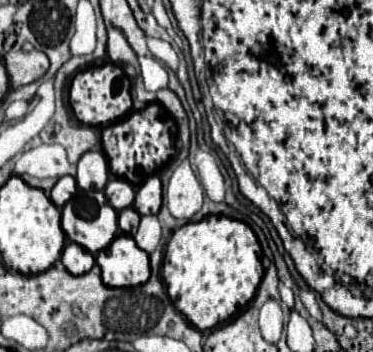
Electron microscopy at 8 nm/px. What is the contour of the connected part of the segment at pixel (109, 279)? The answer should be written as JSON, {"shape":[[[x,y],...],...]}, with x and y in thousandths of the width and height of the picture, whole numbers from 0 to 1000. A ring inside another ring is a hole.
{"shape":[[[319,668],[260,724],[255,747],[287,815],[362,815],[399,793],[399,724],[367,702],[351,668]]]}

